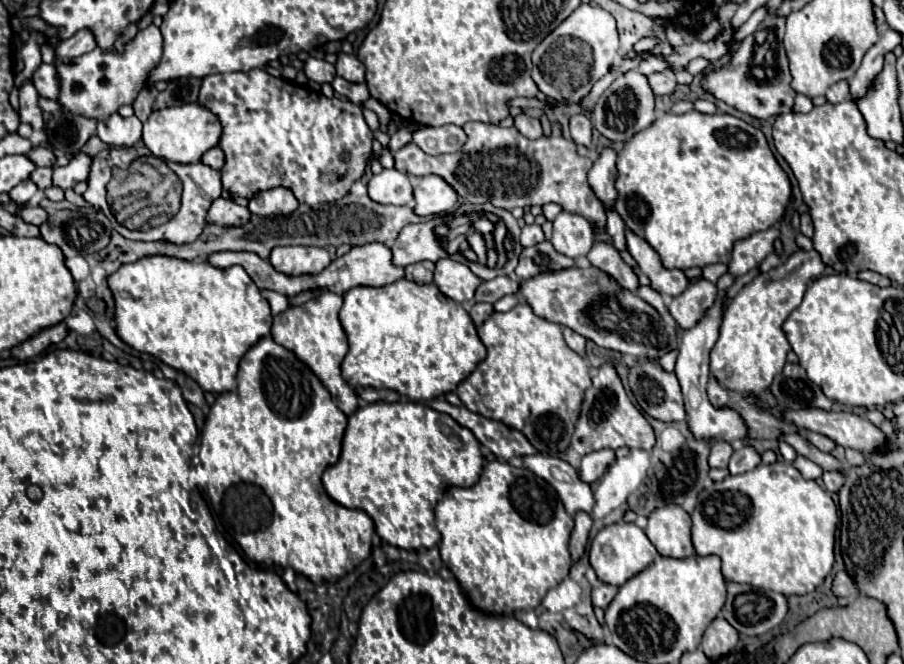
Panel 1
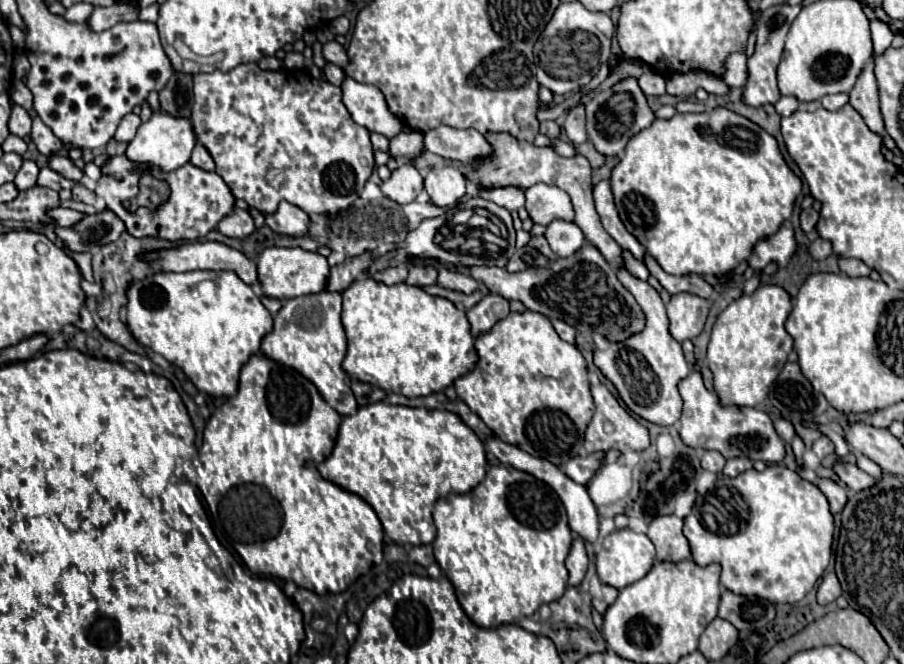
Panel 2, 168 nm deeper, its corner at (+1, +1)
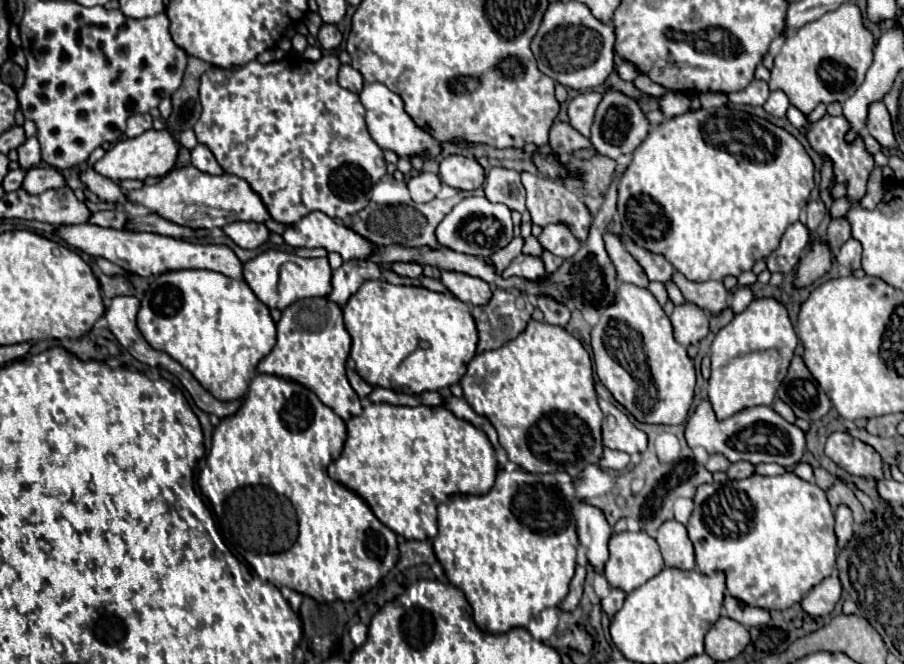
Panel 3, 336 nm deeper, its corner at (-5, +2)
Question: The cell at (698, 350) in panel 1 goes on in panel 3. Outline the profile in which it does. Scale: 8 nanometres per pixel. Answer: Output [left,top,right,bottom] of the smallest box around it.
[684,398,806,468]

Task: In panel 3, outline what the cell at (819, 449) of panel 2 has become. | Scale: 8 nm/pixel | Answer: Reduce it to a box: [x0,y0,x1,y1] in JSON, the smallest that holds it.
[826,432,882,478]

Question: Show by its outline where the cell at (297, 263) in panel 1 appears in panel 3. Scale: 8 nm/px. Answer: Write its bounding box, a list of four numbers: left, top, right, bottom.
[244,250,332,310]

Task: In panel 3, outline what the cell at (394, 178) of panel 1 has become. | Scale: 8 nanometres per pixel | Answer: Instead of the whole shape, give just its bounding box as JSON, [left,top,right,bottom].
[406,172,442,202]

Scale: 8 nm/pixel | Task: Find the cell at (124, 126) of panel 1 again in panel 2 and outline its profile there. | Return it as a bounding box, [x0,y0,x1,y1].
[114,113,140,141]

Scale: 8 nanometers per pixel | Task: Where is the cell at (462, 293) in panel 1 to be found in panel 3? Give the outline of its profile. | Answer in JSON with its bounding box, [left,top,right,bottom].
[442,272,492,304]

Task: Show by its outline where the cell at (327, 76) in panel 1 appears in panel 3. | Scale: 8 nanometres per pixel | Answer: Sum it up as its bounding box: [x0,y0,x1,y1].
[338,66,364,92]

